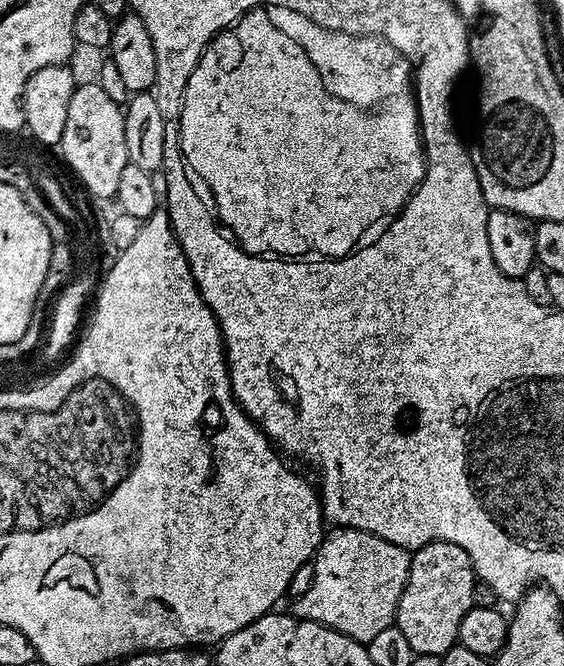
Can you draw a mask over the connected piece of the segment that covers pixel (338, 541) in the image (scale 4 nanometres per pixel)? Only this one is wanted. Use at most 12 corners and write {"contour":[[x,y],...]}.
{"contour":[[350,527],[291,615],[367,646],[395,625],[409,549]]}

